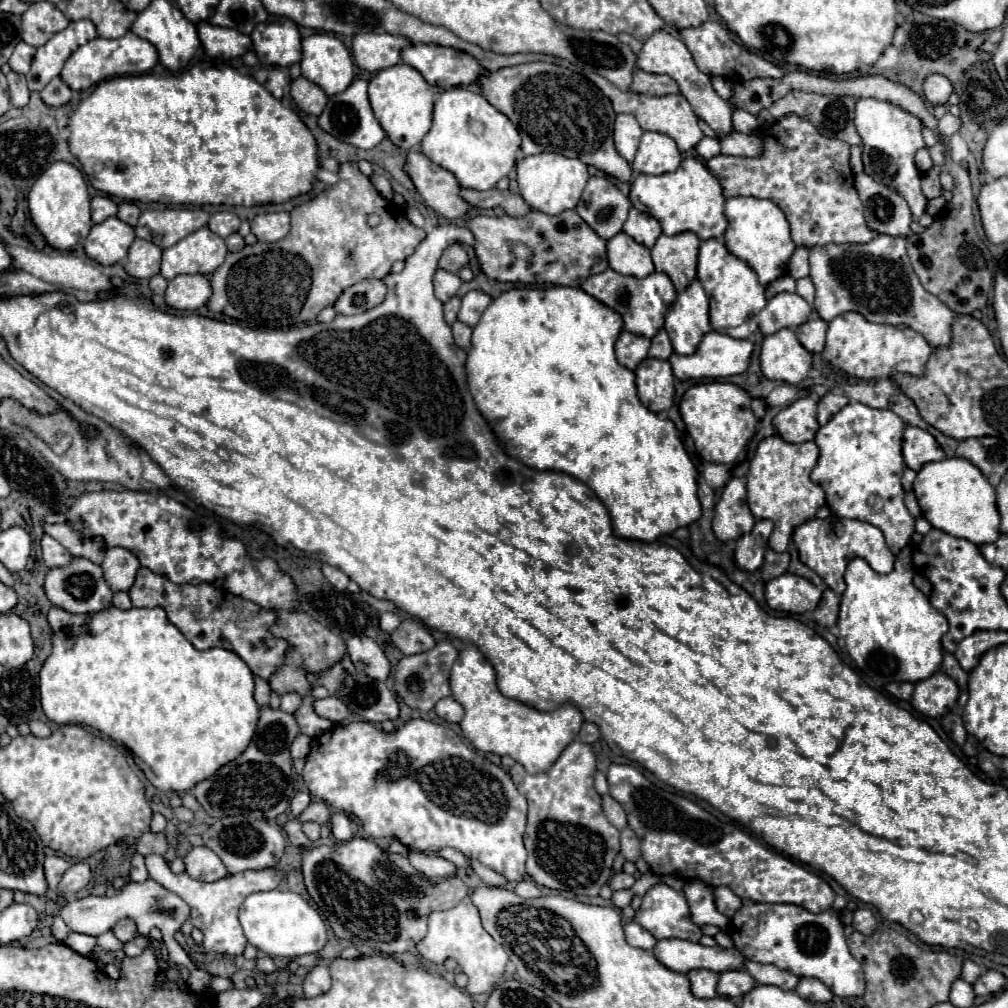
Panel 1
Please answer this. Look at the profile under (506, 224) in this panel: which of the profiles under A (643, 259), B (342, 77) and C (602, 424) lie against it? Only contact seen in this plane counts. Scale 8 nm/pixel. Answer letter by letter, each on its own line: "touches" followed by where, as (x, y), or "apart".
A: touches (606, 254)
B: apart
C: touches (552, 285)

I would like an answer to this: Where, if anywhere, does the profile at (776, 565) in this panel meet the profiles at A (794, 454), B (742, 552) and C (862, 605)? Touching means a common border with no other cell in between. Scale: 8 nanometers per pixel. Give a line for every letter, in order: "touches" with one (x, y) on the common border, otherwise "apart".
A: touches (776, 550)
B: touches (763, 559)
C: apart

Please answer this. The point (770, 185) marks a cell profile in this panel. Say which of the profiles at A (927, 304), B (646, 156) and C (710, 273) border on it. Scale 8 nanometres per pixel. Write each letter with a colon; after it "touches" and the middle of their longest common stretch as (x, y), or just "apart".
A: touches (845, 242)
B: apart
C: apart

